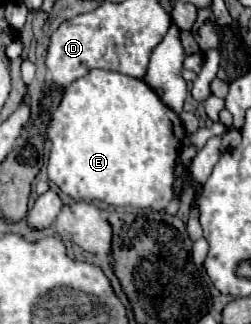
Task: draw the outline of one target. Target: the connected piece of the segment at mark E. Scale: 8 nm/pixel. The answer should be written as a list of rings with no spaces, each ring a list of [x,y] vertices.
[[[91,69],[65,89],[53,113],[47,137],[53,143],[49,155],[49,179],[75,201],[103,201],[107,205],[131,205],[141,209],[165,209],[173,197],[173,167],[185,129],[175,111],[143,81],[109,69]]]

